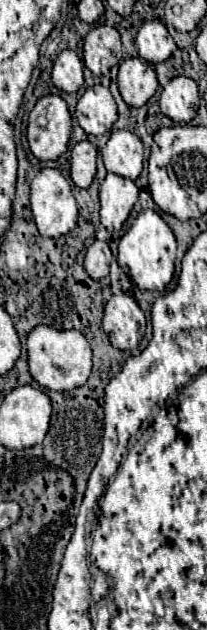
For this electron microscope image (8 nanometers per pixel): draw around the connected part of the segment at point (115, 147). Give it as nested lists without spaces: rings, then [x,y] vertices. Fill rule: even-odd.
[[[116,130],[106,142],[102,150],[102,158],[108,172],[136,180],[142,172],[144,148],[136,134],[126,130]]]

